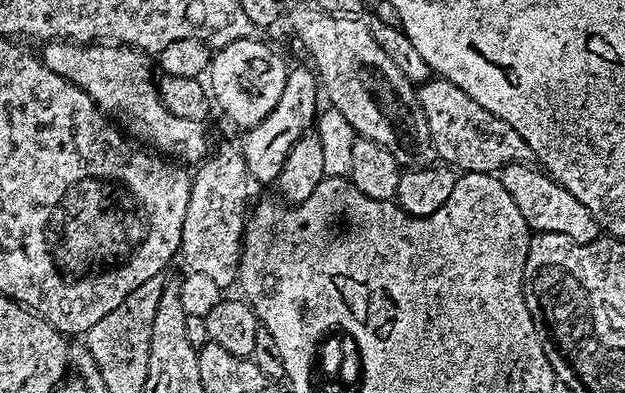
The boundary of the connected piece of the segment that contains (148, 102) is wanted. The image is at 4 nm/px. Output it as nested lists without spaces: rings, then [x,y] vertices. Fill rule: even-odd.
[[[50,42],[43,48],[46,49],[40,52],[40,59],[46,67],[87,92],[103,112],[119,112],[128,123],[138,124],[143,138],[151,144],[149,147],[163,157],[178,162],[198,162],[207,155],[205,127],[184,118],[176,118],[163,106],[155,81],[150,81],[150,64],[146,61],[149,59],[143,53],[117,44]]]

